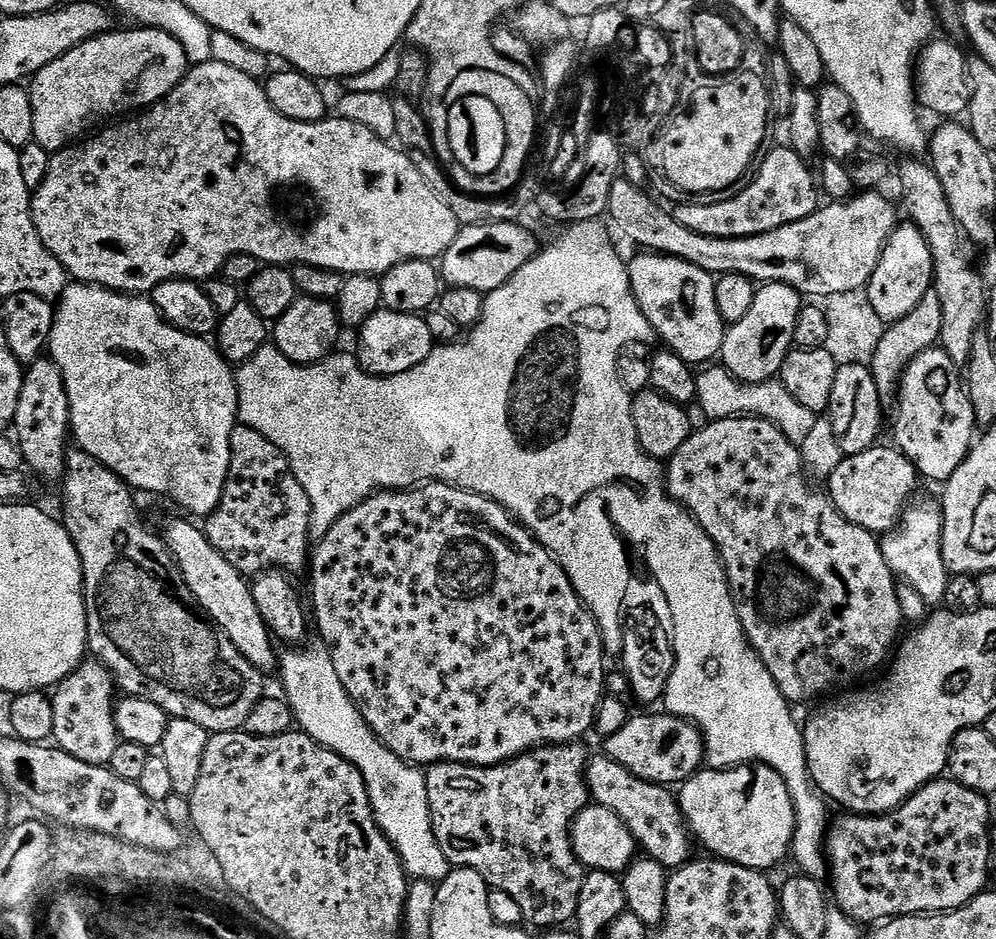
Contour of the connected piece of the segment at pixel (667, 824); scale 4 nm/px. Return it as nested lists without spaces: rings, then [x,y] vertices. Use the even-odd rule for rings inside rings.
[[[603,754],[593,755],[589,759],[584,781],[588,784],[591,803],[614,810],[614,814],[626,822],[626,830],[630,830],[636,839],[637,849],[647,859],[658,862],[666,870],[680,868],[693,859],[694,837],[684,823],[679,799],[673,793],[671,796],[668,793],[671,791],[665,785],[646,782]]]

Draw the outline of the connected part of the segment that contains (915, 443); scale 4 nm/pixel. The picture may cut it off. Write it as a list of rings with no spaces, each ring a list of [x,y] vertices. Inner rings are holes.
[[[937,346],[928,348],[922,354],[915,356],[900,377],[898,395],[894,401],[896,417],[893,420],[891,417],[890,428],[892,424],[892,436],[896,439],[895,447],[915,466],[917,473],[923,479],[925,476],[928,480],[948,481],[954,474],[954,470],[962,466],[962,462],[972,451],[974,437],[978,432],[974,406],[970,406],[968,389],[961,373],[959,376],[956,372],[959,372],[958,366],[952,361],[950,354],[946,354],[943,348]]]

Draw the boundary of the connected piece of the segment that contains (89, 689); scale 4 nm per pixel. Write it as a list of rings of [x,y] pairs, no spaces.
[[[81,662],[69,676],[60,684],[57,684],[51,693],[52,705],[54,706],[54,730],[52,731],[52,740],[55,747],[62,749],[66,754],[70,754],[74,758],[78,758],[78,762],[90,762],[90,766],[107,766],[110,758],[114,758],[114,750],[118,750],[118,746],[122,743],[120,739],[120,731],[116,728],[116,713],[114,711],[114,699],[112,695],[117,695],[118,689],[116,681],[113,680],[111,672],[99,662]]]

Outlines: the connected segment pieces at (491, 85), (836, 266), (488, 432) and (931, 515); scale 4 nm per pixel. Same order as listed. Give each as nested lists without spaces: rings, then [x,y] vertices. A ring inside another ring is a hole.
[[[473,71],[471,74],[464,73],[459,75],[451,84],[448,94],[449,101],[455,102],[464,96],[475,94],[484,96],[494,102],[495,107],[499,108],[504,116],[506,142],[508,143],[498,170],[494,170],[489,176],[477,176],[475,180],[468,180],[468,176],[464,176],[464,180],[460,180],[460,186],[464,184],[460,191],[469,193],[473,197],[503,197],[504,194],[500,191],[500,188],[506,189],[508,193],[512,192],[529,167],[528,159],[532,156],[532,147],[535,149],[538,144],[538,134],[536,138],[536,108],[532,105],[532,100],[528,97],[527,90],[519,82],[519,79],[506,78],[505,75],[501,74]]]
[[[616,180],[606,213],[607,219],[612,219],[611,227],[616,227],[630,243],[637,244],[640,247],[637,249],[673,256],[717,277],[742,274],[760,284],[785,284],[804,298],[867,289],[868,279],[882,258],[882,250],[898,226],[895,206],[883,196],[883,191],[875,190],[825,203],[825,208],[817,207],[814,214],[766,234],[718,238],[682,226],[669,209],[667,212],[659,208],[646,192],[628,180]]]
[[[582,220],[579,222],[572,222],[567,225],[568,228],[556,241],[553,242],[549,248],[541,247],[537,251],[536,256],[530,262],[526,262],[526,266],[522,266],[522,270],[518,270],[518,274],[514,274],[514,278],[510,278],[510,282],[506,282],[498,290],[487,293],[484,297],[484,309],[482,310],[482,318],[473,326],[472,329],[461,339],[459,342],[440,344],[433,347],[432,352],[422,362],[418,362],[418,366],[414,366],[410,370],[406,370],[402,374],[394,374],[393,376],[372,376],[369,372],[365,372],[360,366],[360,361],[356,359],[355,355],[348,354],[348,356],[336,356],[337,354],[329,355],[327,358],[320,361],[319,364],[295,364],[290,358],[286,358],[286,354],[282,354],[282,350],[278,350],[275,343],[269,342],[262,346],[262,350],[258,350],[258,354],[254,354],[245,364],[239,365],[235,369],[236,374],[236,393],[238,394],[238,402],[240,403],[240,411],[238,413],[238,420],[243,427],[253,428],[258,430],[258,434],[262,434],[270,442],[274,442],[274,446],[278,446],[278,450],[282,450],[282,454],[288,460],[290,470],[294,474],[294,478],[298,478],[298,482],[302,482],[302,490],[306,490],[306,498],[310,500],[310,536],[313,541],[318,542],[322,537],[331,530],[334,522],[338,522],[338,518],[342,518],[350,510],[354,510],[363,500],[369,500],[371,496],[376,495],[377,492],[385,490],[407,490],[415,488],[419,485],[429,482],[439,482],[442,484],[452,484],[455,488],[465,488],[467,492],[473,492],[479,496],[490,498],[494,502],[498,502],[508,513],[514,517],[519,523],[523,524],[542,547],[547,548],[552,553],[553,558],[558,561],[562,566],[562,570],[566,570],[568,577],[575,583],[576,595],[579,596],[580,601],[588,609],[588,613],[600,622],[600,633],[602,634],[602,642],[604,643],[605,653],[609,657],[619,657],[622,652],[622,640],[628,636],[629,628],[632,624],[637,622],[650,621],[659,627],[661,630],[666,630],[666,635],[670,637],[676,649],[676,665],[672,671],[670,682],[664,691],[664,698],[662,701],[663,707],[666,706],[667,715],[677,716],[683,720],[690,720],[700,730],[701,736],[704,737],[704,758],[708,768],[719,768],[721,770],[726,768],[739,768],[741,764],[765,764],[774,769],[776,773],[782,778],[782,782],[786,782],[786,786],[790,790],[790,798],[794,806],[794,814],[796,815],[796,829],[792,834],[792,847],[790,849],[791,859],[796,859],[796,864],[801,873],[813,878],[820,878],[826,872],[826,833],[830,827],[830,815],[828,816],[829,805],[826,803],[825,797],[814,787],[812,778],[808,774],[808,763],[806,762],[806,750],[804,749],[804,733],[801,725],[795,722],[788,700],[778,690],[778,686],[774,682],[774,678],[770,678],[770,670],[766,670],[766,666],[756,657],[756,651],[749,646],[747,638],[744,637],[742,630],[742,622],[736,613],[736,607],[732,601],[732,591],[728,585],[728,579],[724,573],[724,563],[720,560],[720,555],[716,553],[714,542],[706,534],[706,530],[702,530],[702,526],[694,519],[691,512],[673,500],[668,494],[666,487],[666,468],[661,461],[656,460],[652,456],[647,456],[646,453],[640,448],[638,442],[638,434],[634,430],[634,418],[632,417],[632,396],[622,386],[622,382],[618,378],[618,354],[622,350],[622,346],[626,346],[630,342],[642,342],[646,345],[651,345],[654,340],[654,333],[650,322],[646,318],[646,314],[642,314],[642,310],[638,306],[638,302],[632,293],[630,286],[630,278],[628,277],[628,264],[626,260],[616,253],[616,248],[612,245],[612,240],[608,237],[609,229],[603,228],[603,223],[600,220]],[[616,583],[620,584],[619,592],[615,589]],[[676,602],[680,603],[680,608],[684,611],[684,624],[680,624]]]
[[[920,500],[909,503],[896,527],[880,540],[882,558],[886,558],[886,566],[890,566],[892,575],[897,581],[909,584],[926,598],[930,606],[944,603],[946,586],[950,573],[942,558],[942,522],[944,509],[932,500]]]

